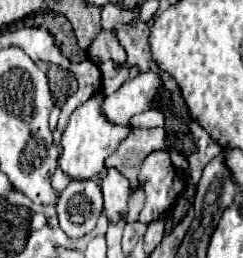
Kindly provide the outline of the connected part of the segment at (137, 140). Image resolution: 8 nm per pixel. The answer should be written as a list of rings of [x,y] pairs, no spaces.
[[[131,128],[129,136],[119,144],[119,150],[107,158],[107,168],[117,168],[135,190],[139,186],[137,174],[143,160],[155,152],[165,150],[165,130],[163,128]]]

